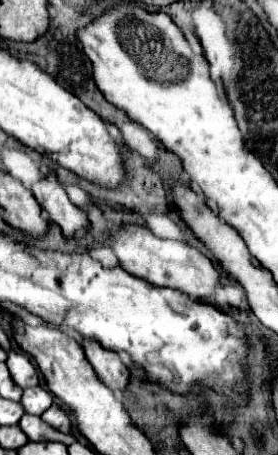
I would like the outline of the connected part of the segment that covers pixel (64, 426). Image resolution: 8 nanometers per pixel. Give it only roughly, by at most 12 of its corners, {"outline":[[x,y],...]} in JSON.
{"outline":[[57,405],[41,415],[45,423],[61,433],[71,431],[67,411]]}

